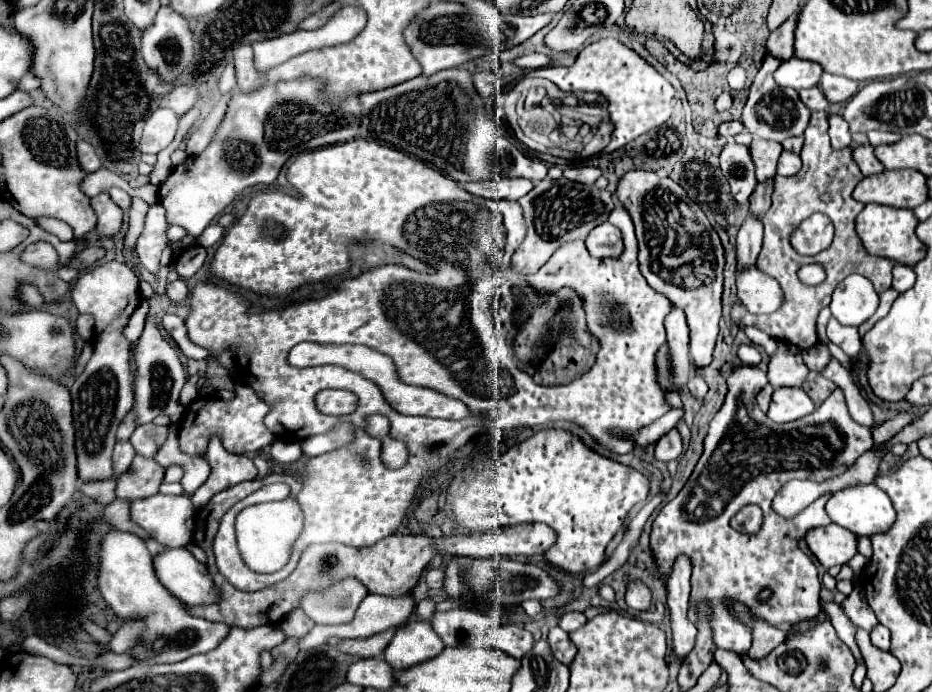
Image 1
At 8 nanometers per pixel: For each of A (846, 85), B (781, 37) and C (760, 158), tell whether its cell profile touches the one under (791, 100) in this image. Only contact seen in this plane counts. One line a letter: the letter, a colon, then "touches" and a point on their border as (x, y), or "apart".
A: apart
B: touches (775, 55)
C: touches (766, 139)

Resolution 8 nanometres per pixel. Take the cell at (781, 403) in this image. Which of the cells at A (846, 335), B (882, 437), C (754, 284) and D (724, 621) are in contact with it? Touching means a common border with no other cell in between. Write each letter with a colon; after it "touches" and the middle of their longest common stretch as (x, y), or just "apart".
A: apart
B: apart
C: apart
D: touches (790, 421)

